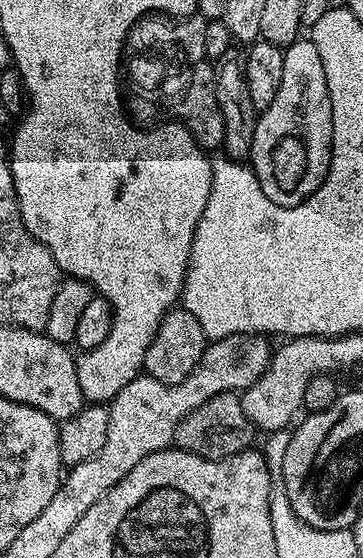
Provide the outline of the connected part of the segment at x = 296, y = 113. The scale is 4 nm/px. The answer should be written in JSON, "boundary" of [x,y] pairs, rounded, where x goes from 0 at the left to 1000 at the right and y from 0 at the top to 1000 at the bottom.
{"boundary":[[[824,66],[821,73],[780,88],[782,100],[782,136],[771,136],[771,165],[760,165],[760,179],[749,179],[749,186],[733,197],[719,199],[708,206],[700,222],[700,242],[694,244],[694,258],[683,278],[686,296],[694,299],[705,323],[716,323],[716,337],[727,344],[727,351],[738,351],[738,358],[749,358],[766,369],[824,369],[826,364],[848,351],[860,351],[887,333],[887,326],[898,321],[898,310],[909,306],[909,267],[915,265],[915,179],[904,172],[904,143],[893,136],[893,115],[882,115],[882,93],[871,93],[871,79],[857,75],[851,66]]]}

